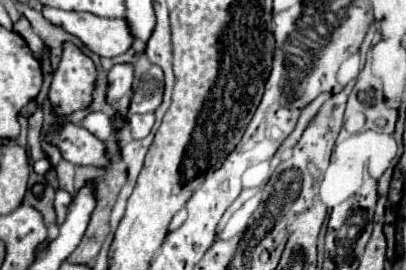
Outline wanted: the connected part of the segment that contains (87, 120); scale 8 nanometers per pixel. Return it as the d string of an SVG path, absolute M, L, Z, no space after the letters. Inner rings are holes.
M89 112L83 120L81 120L81 126L85 126L91 134L95 134L99 140L107 140L111 138L113 134L113 128L111 128L111 118L103 112Z

